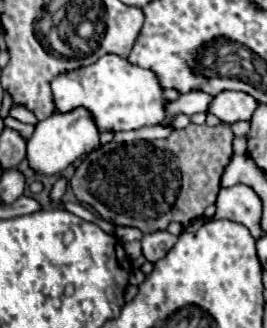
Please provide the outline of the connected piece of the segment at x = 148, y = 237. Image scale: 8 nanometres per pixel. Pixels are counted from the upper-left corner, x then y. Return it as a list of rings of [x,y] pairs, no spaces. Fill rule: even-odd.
[[[166,230],[144,234],[144,238],[142,238],[142,252],[144,252],[146,260],[156,262],[156,260],[160,260],[160,258],[164,258],[168,254],[168,250],[176,244],[176,240],[178,238],[172,236],[170,232],[166,232]]]

